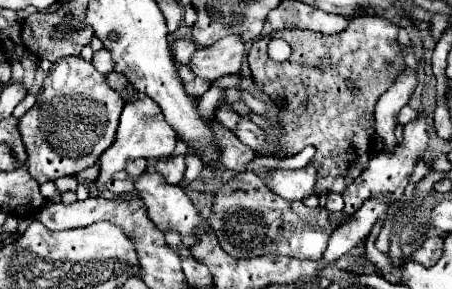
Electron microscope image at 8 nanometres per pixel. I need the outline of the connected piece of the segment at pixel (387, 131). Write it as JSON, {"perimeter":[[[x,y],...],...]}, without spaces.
{"perimeter":[[[403,70],[397,82],[381,96],[381,100],[375,106],[375,132],[383,140],[383,152],[393,152],[397,148],[395,128],[397,128],[397,116],[399,110],[409,102],[409,96],[417,84],[415,72]]]}

